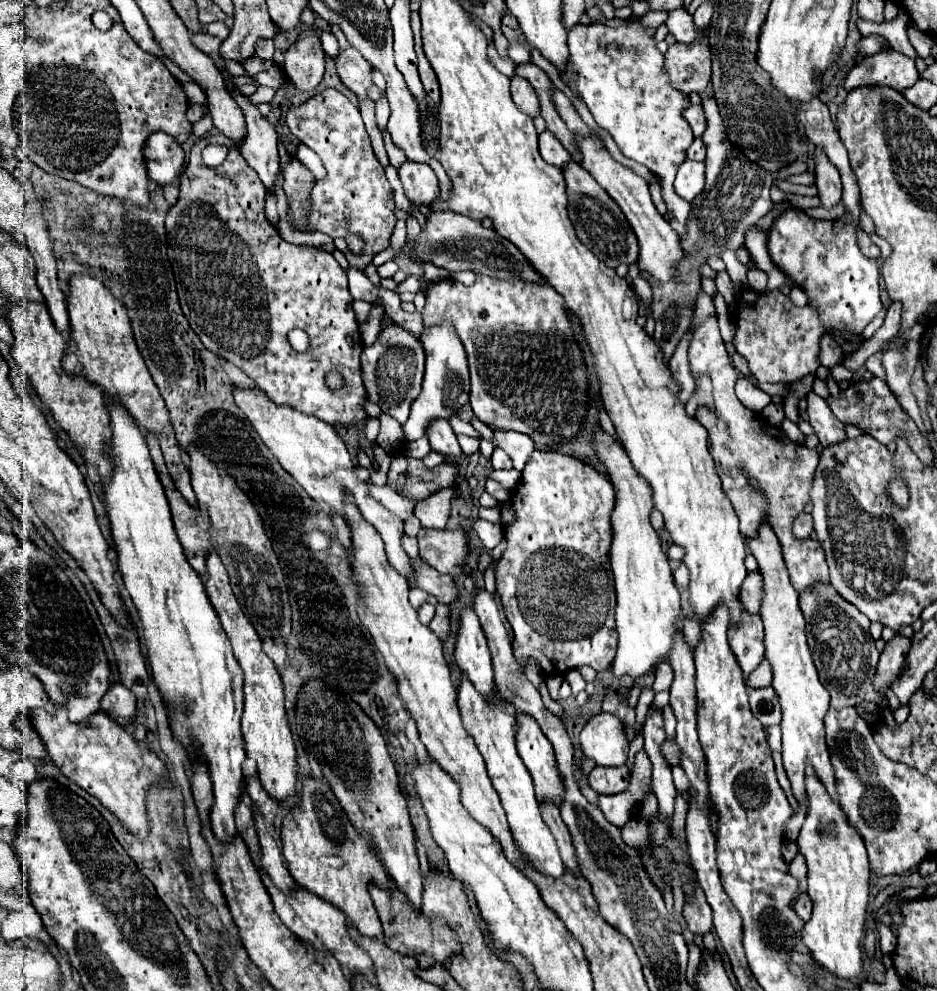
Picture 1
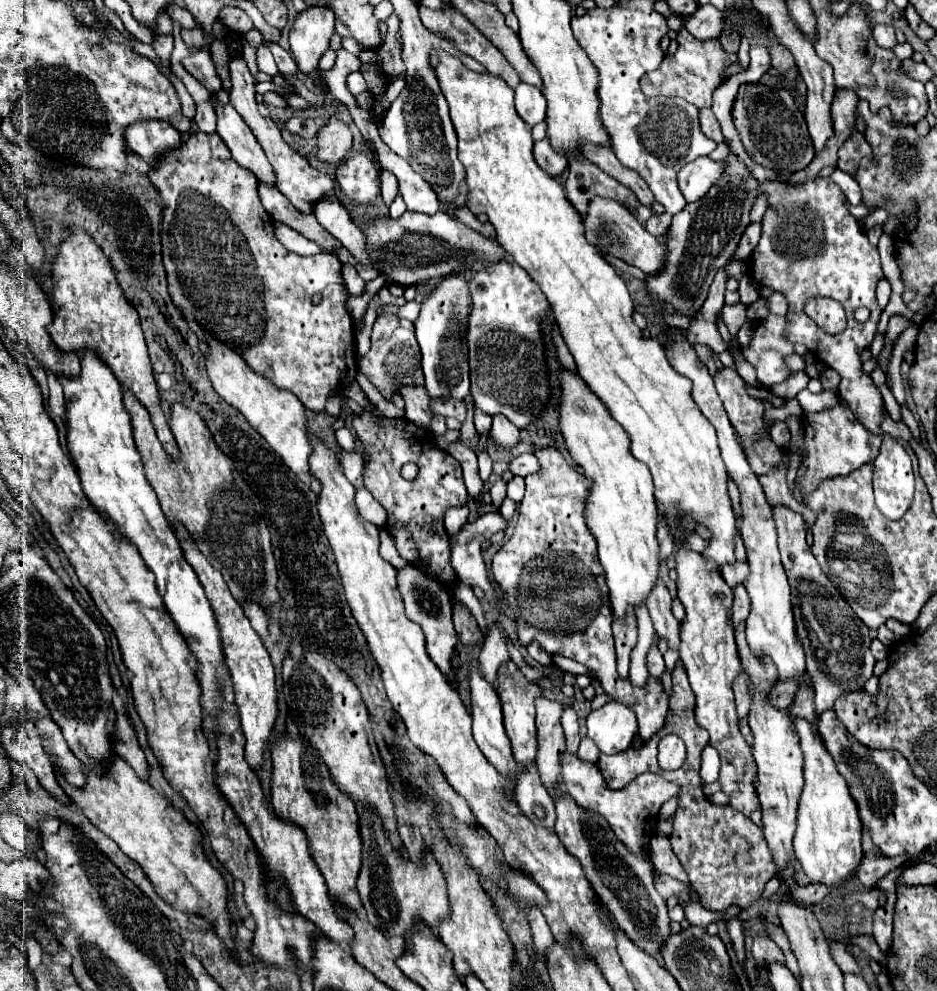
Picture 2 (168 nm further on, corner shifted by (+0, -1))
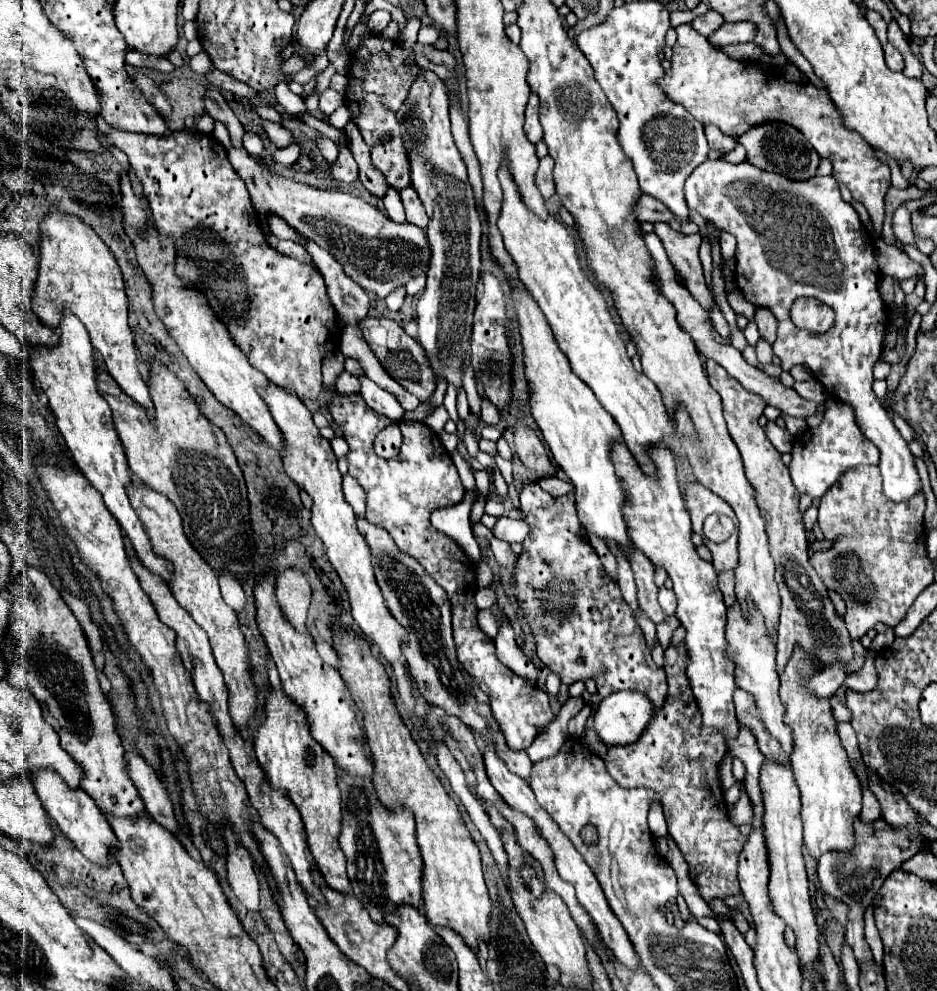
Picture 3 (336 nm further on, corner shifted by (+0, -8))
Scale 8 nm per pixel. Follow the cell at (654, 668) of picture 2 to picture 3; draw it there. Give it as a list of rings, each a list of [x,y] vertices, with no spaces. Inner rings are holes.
[[[637,610],[637,622],[639,622],[639,628],[643,630],[643,634],[645,634],[645,638],[647,638],[647,644],[649,644],[649,648],[653,648],[653,638],[655,638],[655,624],[641,612],[641,610]]]

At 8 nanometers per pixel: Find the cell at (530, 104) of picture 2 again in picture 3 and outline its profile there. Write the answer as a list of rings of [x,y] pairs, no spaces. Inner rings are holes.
[[[535,94],[529,96],[525,108],[525,134],[533,144],[537,144],[543,138],[543,128],[539,124],[539,98]]]

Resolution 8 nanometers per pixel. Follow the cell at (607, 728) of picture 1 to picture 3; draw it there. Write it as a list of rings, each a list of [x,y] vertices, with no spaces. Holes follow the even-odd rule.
[[[615,692],[601,700],[593,714],[595,732],[607,746],[635,742],[653,716],[653,706],[641,692]]]

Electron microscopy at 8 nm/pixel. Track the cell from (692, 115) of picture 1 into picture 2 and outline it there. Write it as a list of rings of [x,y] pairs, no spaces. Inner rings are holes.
[[[699,109],[699,123],[701,123],[701,131],[713,139],[715,143],[721,143],[723,141],[723,135],[721,135],[721,129],[719,129],[719,123],[713,115],[711,109]]]

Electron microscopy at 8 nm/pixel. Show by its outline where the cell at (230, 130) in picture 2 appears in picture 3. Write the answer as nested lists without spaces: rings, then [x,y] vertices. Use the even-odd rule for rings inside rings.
[[[231,148],[227,150],[227,156],[235,172],[243,178],[257,214],[263,216],[271,212],[281,216],[295,232],[309,236],[309,240],[325,248],[345,268],[345,274],[367,292],[385,298],[391,290],[405,286],[411,278],[427,272],[431,250],[425,230],[407,222],[395,224],[381,210],[351,194],[339,190],[317,190],[307,184],[267,174],[261,170],[265,164],[249,158],[243,148]]]

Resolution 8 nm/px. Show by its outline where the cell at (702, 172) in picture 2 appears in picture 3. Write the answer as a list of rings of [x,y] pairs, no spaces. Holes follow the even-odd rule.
[[[705,160],[697,170],[693,170],[685,182],[685,200],[691,208],[695,208],[703,218],[709,218],[717,224],[719,230],[723,232],[729,232],[737,238],[737,250],[735,250],[735,284],[739,288],[739,292],[743,294],[743,298],[747,302],[751,302],[755,308],[767,308],[771,310],[771,314],[777,318],[777,340],[773,344],[775,348],[775,356],[779,356],[781,360],[781,368],[783,370],[791,370],[793,366],[805,366],[813,372],[815,378],[819,378],[819,382],[823,384],[823,388],[827,390],[827,394],[831,394],[833,398],[853,406],[855,414],[857,414],[857,424],[863,432],[865,438],[869,438],[879,450],[881,450],[881,462],[879,462],[879,468],[881,468],[881,476],[883,476],[883,494],[889,498],[889,500],[909,500],[913,498],[919,490],[921,490],[921,480],[919,480],[919,474],[917,474],[917,468],[915,468],[915,458],[907,446],[907,442],[901,438],[901,434],[897,432],[897,428],[893,426],[891,418],[889,418],[889,412],[881,406],[879,398],[875,396],[875,392],[871,390],[871,384],[873,384],[873,364],[879,360],[881,352],[883,352],[883,336],[887,332],[887,326],[889,326],[889,308],[885,306],[885,302],[881,300],[879,296],[879,266],[877,266],[877,260],[875,260],[875,250],[873,250],[873,240],[869,236],[869,232],[865,232],[861,220],[859,220],[859,214],[855,212],[855,208],[851,204],[847,204],[843,198],[841,198],[841,192],[839,192],[839,184],[833,176],[813,176],[809,180],[803,180],[803,182],[797,182],[797,180],[789,180],[781,174],[775,174],[775,172],[765,172],[749,162],[741,162],[741,164],[729,164],[725,160]],[[799,296],[815,296],[817,300],[821,300],[823,304],[831,306],[835,310],[835,322],[833,326],[823,332],[823,334],[815,334],[815,332],[809,332],[809,330],[803,330],[803,328],[797,328],[791,318],[789,318],[789,308],[793,304],[795,298]]]

